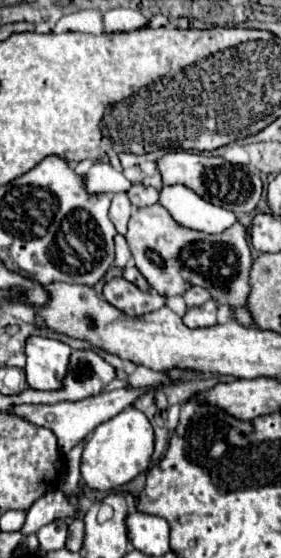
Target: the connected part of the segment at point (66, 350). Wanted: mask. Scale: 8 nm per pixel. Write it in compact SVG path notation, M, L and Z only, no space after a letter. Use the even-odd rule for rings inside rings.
M31 336L27 340L25 352L27 384L33 390L61 390L73 350L59 340Z

